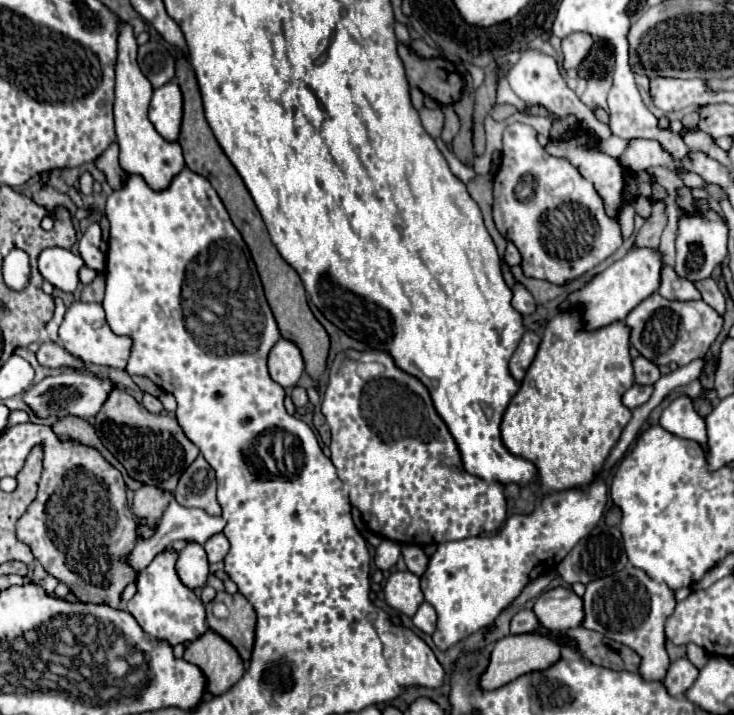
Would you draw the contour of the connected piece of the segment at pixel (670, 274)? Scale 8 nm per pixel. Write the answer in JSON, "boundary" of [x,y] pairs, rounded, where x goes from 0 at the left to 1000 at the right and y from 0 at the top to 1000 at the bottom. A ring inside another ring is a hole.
{"boundary":[[[913,372],[902,375],[902,400],[896,411],[910,420],[954,420],[956,417],[951,403],[937,392],[924,389]]]}

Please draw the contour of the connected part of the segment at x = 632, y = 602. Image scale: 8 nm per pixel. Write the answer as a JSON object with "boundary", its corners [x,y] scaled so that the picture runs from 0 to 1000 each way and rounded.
{"boundary":[[[853,792],[847,800],[837,806],[826,806],[809,811],[798,820],[796,831],[796,873],[804,881],[820,884],[831,890],[831,895],[842,895],[858,906],[864,906],[875,917],[872,943],[877,951],[905,951],[907,937],[913,931],[913,920],[907,915],[905,898],[905,870],[918,856],[921,839],[918,828],[907,822],[907,817],[886,811],[875,797],[864,792]]]}

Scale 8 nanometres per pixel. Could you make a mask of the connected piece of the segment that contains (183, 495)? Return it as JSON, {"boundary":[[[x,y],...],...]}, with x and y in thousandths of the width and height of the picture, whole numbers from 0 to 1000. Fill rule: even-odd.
{"boundary":[[[272,635],[245,666],[240,688],[243,705],[281,713],[286,722],[300,722],[300,705],[294,702],[294,666],[286,649]]]}

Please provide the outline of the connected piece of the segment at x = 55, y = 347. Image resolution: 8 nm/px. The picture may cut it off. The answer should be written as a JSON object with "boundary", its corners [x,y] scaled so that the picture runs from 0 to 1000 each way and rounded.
{"boundary":[[[60,476],[49,498],[52,498],[52,506],[63,515],[104,515],[104,517],[117,515],[117,509],[109,501],[98,498],[79,478],[71,478],[71,476]]]}

